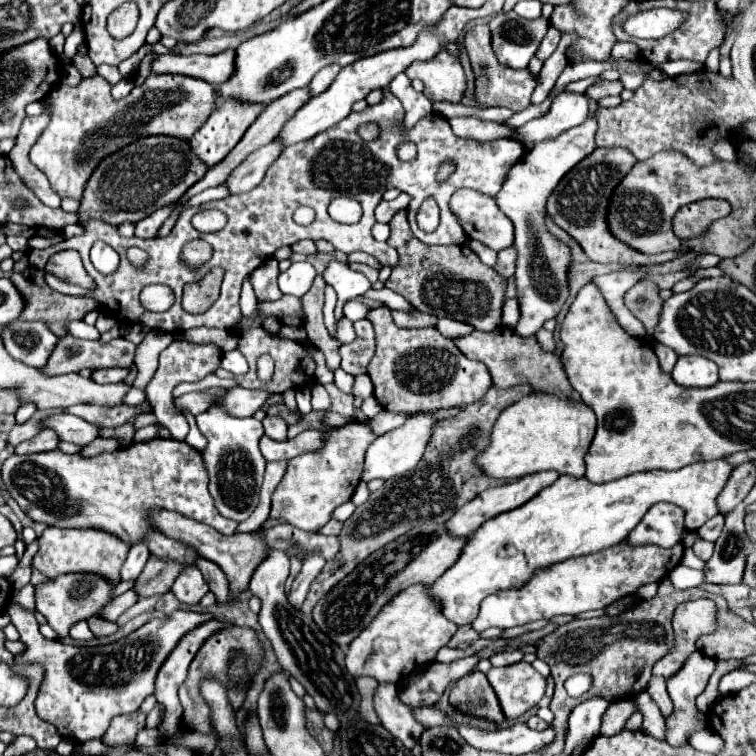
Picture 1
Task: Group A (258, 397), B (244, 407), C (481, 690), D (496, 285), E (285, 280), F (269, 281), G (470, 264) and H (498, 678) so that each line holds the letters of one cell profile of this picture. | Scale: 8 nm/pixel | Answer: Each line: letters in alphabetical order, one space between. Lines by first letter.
A B
C
D G
E
F
H

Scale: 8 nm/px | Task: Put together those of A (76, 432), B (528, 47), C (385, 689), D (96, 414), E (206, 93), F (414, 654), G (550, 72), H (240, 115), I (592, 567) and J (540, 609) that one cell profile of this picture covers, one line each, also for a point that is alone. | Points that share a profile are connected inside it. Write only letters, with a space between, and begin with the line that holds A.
A
B
C
D
E
F
G
H
I J

